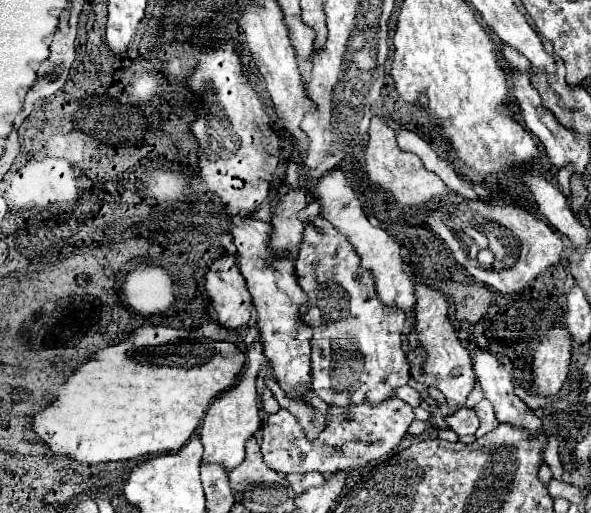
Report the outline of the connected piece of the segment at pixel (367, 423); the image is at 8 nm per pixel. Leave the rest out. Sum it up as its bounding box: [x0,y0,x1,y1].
[261,398,413,474]

